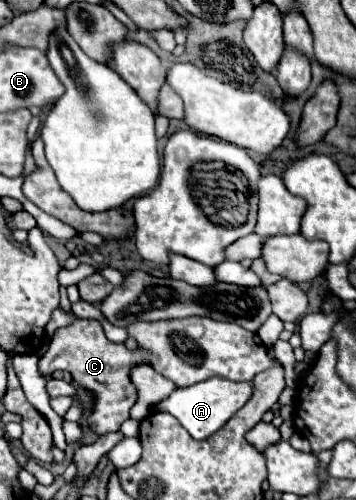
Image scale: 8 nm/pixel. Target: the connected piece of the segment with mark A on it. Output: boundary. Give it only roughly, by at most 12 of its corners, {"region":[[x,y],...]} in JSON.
{"region":[[210,378],[154,404],[204,440],[250,398],[252,382]]}

